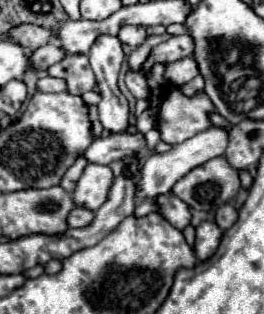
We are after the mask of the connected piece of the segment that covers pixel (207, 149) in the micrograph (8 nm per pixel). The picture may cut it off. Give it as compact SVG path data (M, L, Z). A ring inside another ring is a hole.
M210 126L208 130L204 132L198 132L196 136L172 146L172 150L164 152L164 154L152 154L146 164L142 166L142 176L140 180L136 182L138 184L138 190L136 190L136 198L154 198L158 194L166 194L172 190L174 182L178 182L182 176L186 176L190 170L194 170L196 166L202 166L204 162L212 160L212 158L218 158L218 156L224 156L226 152L226 146L230 142L230 136L228 136L228 130L226 128L220 128L220 126Z

